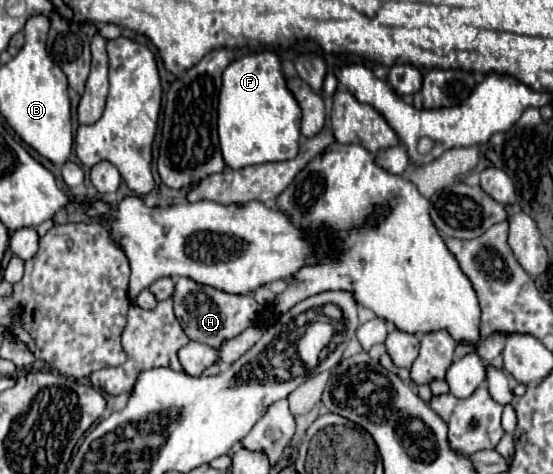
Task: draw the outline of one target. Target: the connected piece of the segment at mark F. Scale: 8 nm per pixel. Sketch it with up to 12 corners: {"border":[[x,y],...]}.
{"border":[[276,53],[226,67],[228,167],[296,157],[300,107]]}

